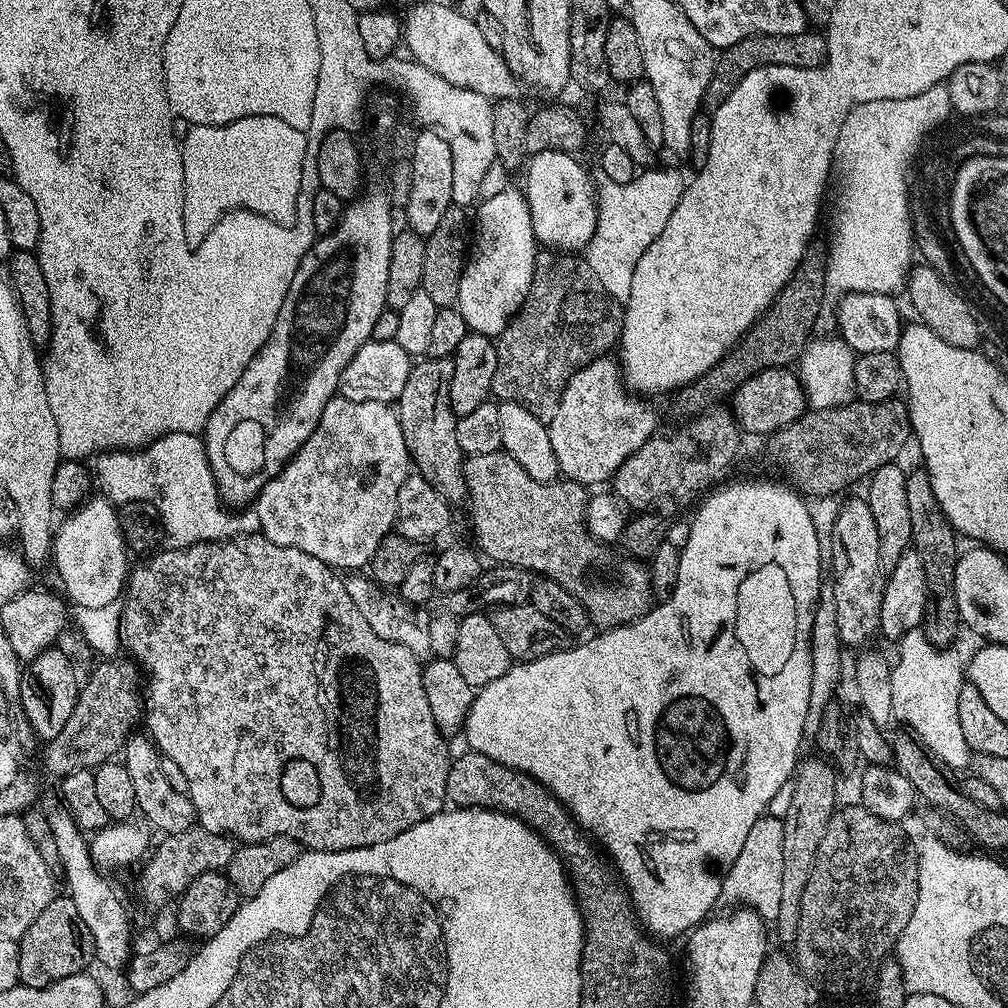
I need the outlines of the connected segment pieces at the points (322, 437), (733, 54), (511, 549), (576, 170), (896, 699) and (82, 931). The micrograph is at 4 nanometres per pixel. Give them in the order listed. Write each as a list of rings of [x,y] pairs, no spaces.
[[[337,394],[332,397],[330,402],[326,402],[326,410],[322,410],[322,418],[318,422],[314,434],[310,434],[310,438],[306,438],[304,445],[292,455],[292,459],[284,465],[284,469],[270,482],[266,482],[266,486],[257,494],[254,501],[254,510],[258,514],[260,532],[266,538],[270,538],[270,542],[274,542],[278,546],[290,546],[302,550],[306,554],[314,554],[314,558],[326,562],[330,567],[337,570],[343,570],[343,568],[348,568],[344,570],[363,569],[360,568],[363,564],[364,567],[371,565],[374,550],[378,550],[378,542],[382,542],[382,538],[393,531],[396,523],[398,490],[402,490],[402,482],[409,475],[410,457],[406,446],[406,438],[402,438],[402,426],[400,425],[397,409],[391,403],[382,401],[354,402]]]
[[[805,30],[802,34],[779,36],[778,34],[762,34],[747,36],[734,46],[723,49],[722,55],[716,61],[716,72],[706,93],[707,99],[713,105],[718,105],[728,97],[729,92],[752,68],[762,66],[794,66],[795,68],[818,68],[826,56],[826,44],[812,33]]]
[[[499,450],[465,459],[464,486],[466,505],[472,511],[472,532],[476,535],[474,544],[487,559],[488,556],[492,559],[489,561],[500,566],[527,568],[533,574],[558,582],[574,594],[586,610],[589,621],[597,624],[600,630],[632,624],[652,611],[654,591],[649,569],[639,559],[596,540],[585,528],[585,485],[563,478],[552,484],[534,482],[534,478],[530,478],[530,474],[526,474],[526,470],[522,470],[508,452]]]
[[[558,150],[531,153],[526,164],[528,177],[522,183],[522,191],[528,197],[530,218],[537,241],[545,249],[569,254],[588,247],[596,225],[594,180],[592,184],[587,170],[576,159],[573,153]]]
[[[923,629],[908,631],[898,641],[898,660],[891,667],[891,690],[893,717],[899,722],[902,721],[920,740],[921,744],[940,761],[945,767],[964,768],[971,765],[972,751],[962,733],[962,726],[959,725],[958,696],[961,693],[961,686],[964,683],[964,666],[959,662],[957,656],[951,649],[941,649],[933,646],[926,638]]]
[[[67,894],[52,899],[50,906],[46,906],[46,910],[42,910],[42,914],[30,922],[30,930],[26,930],[18,943],[20,984],[26,988],[45,988],[62,978],[85,971],[89,967],[87,964],[96,960],[94,938],[90,938],[86,922],[82,922],[71,896]]]

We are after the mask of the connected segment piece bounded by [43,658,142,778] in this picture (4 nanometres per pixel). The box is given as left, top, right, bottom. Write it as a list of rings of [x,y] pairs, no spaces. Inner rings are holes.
[[[104,658],[100,665],[93,670],[80,686],[80,697],[74,706],[73,713],[70,714],[69,720],[58,731],[56,737],[47,741],[43,745],[44,748],[44,768],[50,775],[55,778],[63,778],[68,776],[74,770],[79,768],[91,768],[95,770],[99,764],[103,764],[105,760],[111,760],[123,749],[128,743],[129,736],[133,735],[132,728],[142,720],[142,688],[132,681],[132,675],[138,672],[137,665],[131,659],[112,660],[116,658]]]

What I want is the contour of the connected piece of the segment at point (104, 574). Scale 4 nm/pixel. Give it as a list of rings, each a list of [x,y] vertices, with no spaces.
[[[89,497],[70,515],[67,515],[61,526],[59,523],[53,537],[52,560],[56,562],[60,580],[65,588],[63,591],[74,606],[76,604],[86,610],[100,610],[110,605],[115,599],[117,601],[123,593],[130,571],[130,563],[128,564],[130,554],[122,538],[119,513],[107,497],[97,497]]]

